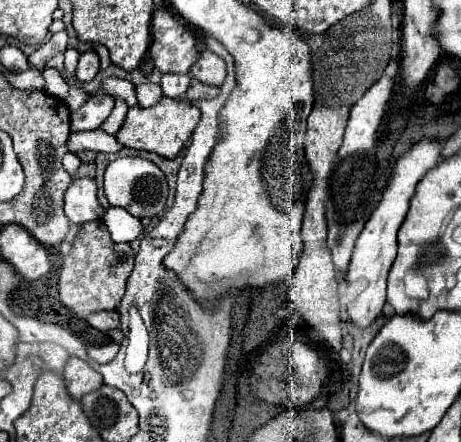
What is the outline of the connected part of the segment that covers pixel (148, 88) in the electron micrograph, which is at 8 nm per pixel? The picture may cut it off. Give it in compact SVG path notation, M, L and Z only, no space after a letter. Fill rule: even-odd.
M140 84L140 86L136 86L136 98L138 98L140 106L148 108L162 100L162 90L158 84Z

